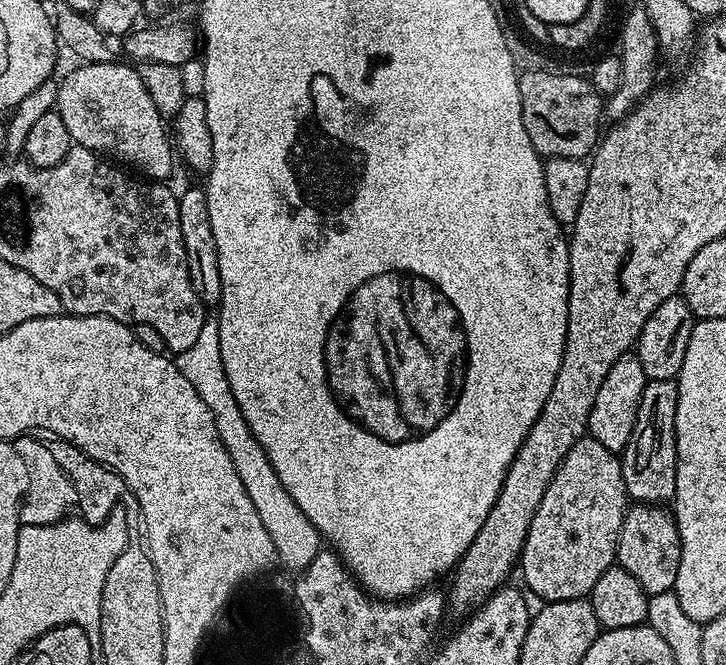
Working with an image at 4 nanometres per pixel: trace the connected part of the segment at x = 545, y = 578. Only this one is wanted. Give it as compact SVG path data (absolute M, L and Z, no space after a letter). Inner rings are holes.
M585 434L564 456L558 466L538 510L530 522L530 530L524 539L524 548L518 561L519 571L524 571L527 591L541 596L544 601L578 600L591 593L594 582L602 578L607 568L613 567L616 558L616 543L620 537L620 527L624 513L629 507L628 491L624 489L624 466L621 457L606 450L598 442Z

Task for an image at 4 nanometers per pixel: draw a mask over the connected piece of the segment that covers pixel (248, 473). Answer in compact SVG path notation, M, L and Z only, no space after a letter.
M216 318L205 319L202 330L198 333L198 338L190 345L190 350L182 350L174 356L178 370L182 370L186 382L198 390L198 398L206 402L206 410L214 414L214 426L230 454L230 462L234 462L234 470L238 470L238 478L242 478L242 486L246 486L246 494L250 502L254 502L254 510L258 510L258 518L262 518L262 526L266 526L266 534L270 534L273 553L288 568L302 570L314 562L316 555L322 551L322 537L320 531L302 514L302 510L290 494L286 494L286 488L282 482L278 482L278 474L274 474L274 468L270 466L270 460L266 458L266 452L250 434L250 426L246 426L246 418L242 418L242 410L238 410L238 402L234 402L234 394L230 390L230 382L226 382L226 370L222 366L222 350L220 349L220 321Z

